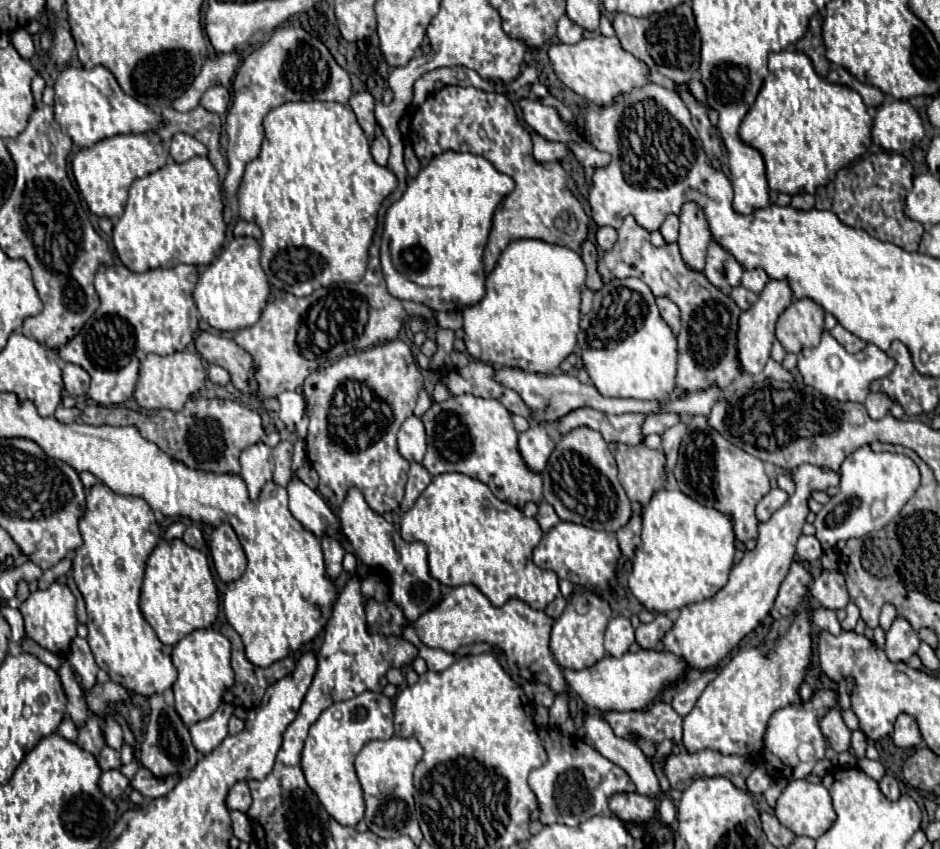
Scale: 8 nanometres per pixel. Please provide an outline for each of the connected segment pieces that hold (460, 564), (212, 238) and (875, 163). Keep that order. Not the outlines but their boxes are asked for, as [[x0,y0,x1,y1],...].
[[401,473,559,609],[113,157,227,273],[815,151,923,251]]

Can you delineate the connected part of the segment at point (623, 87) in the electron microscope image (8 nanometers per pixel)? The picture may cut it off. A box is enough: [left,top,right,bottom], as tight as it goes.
[549,35,649,105]

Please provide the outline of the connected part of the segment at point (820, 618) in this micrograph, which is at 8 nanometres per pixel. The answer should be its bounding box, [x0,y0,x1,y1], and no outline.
[813,607,843,635]

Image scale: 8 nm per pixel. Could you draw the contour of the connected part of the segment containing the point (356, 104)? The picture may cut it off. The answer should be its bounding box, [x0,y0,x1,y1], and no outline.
[349,91,375,139]

